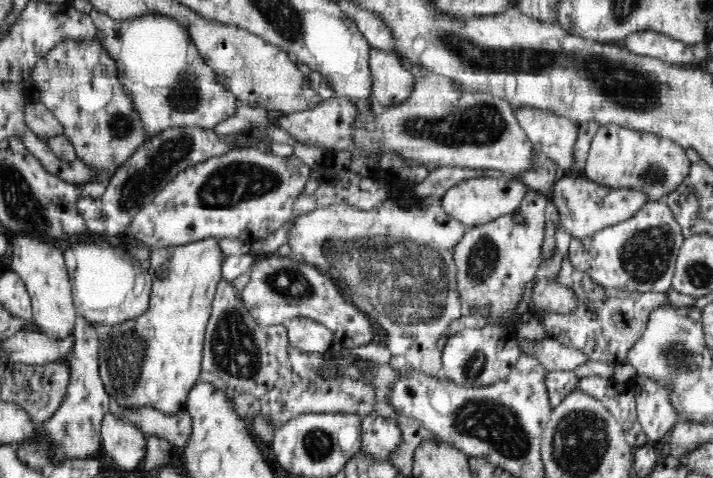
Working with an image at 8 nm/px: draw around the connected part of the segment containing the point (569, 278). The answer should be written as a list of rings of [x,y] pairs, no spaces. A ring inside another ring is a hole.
[[[569,254],[563,259],[560,273],[558,277],[555,277],[555,281],[573,289],[577,305],[572,313],[554,313],[554,311],[540,309],[540,321],[544,324],[545,336],[579,350],[590,360],[609,364],[626,363],[627,352],[639,336],[642,336],[650,313],[668,300],[666,293],[630,292],[602,288],[592,282],[586,273],[572,267]]]

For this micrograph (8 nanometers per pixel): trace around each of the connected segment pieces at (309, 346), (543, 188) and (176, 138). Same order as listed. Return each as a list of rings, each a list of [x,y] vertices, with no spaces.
[[[311,318],[292,319],[285,325],[290,344],[304,353],[323,354],[336,345],[335,334]]]
[[[536,154],[537,167],[533,171],[527,171],[525,174],[516,176],[528,188],[542,194],[546,199],[553,198],[554,186],[556,180],[561,177],[561,172],[557,162],[553,162],[544,154]]]
[[[175,127],[170,128],[168,131],[152,136],[144,141],[144,144],[137,149],[134,154],[126,162],[117,169],[116,173],[107,182],[107,188],[101,200],[91,198],[90,196],[83,195],[76,202],[79,215],[85,220],[87,230],[96,235],[106,235],[116,237],[120,233],[128,231],[134,215],[142,209],[146,204],[152,202],[157,196],[159,191],[162,191],[176,175],[188,168],[205,162],[210,158],[216,156],[223,156],[231,152],[235,147],[237,139],[235,134],[228,134],[224,138],[220,138],[214,129],[202,129],[193,127]]]

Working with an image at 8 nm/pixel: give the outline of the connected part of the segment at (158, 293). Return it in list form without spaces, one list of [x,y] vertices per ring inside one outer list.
[[[204,239],[198,242],[153,248],[149,262],[152,277],[152,296],[147,309],[137,317],[107,327],[100,335],[99,375],[111,401],[123,412],[140,411],[149,407],[163,415],[178,415],[185,409],[186,398],[200,379],[202,348],[211,315],[211,304],[222,275],[224,255],[219,239]]]

